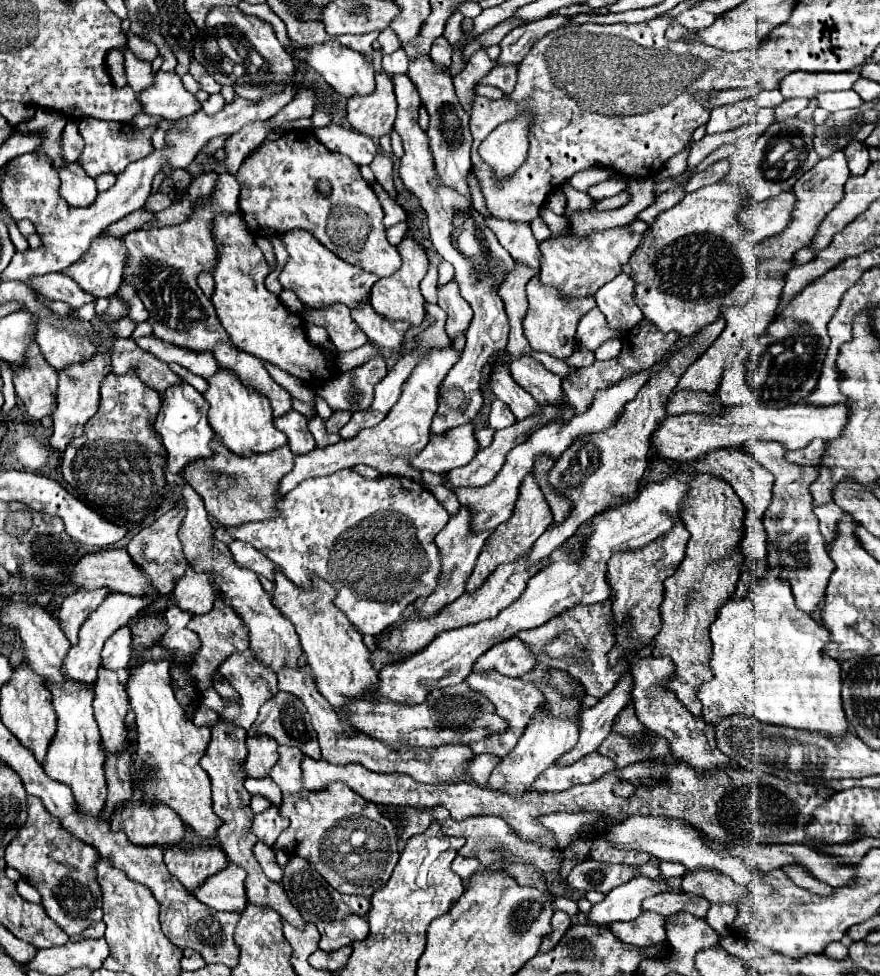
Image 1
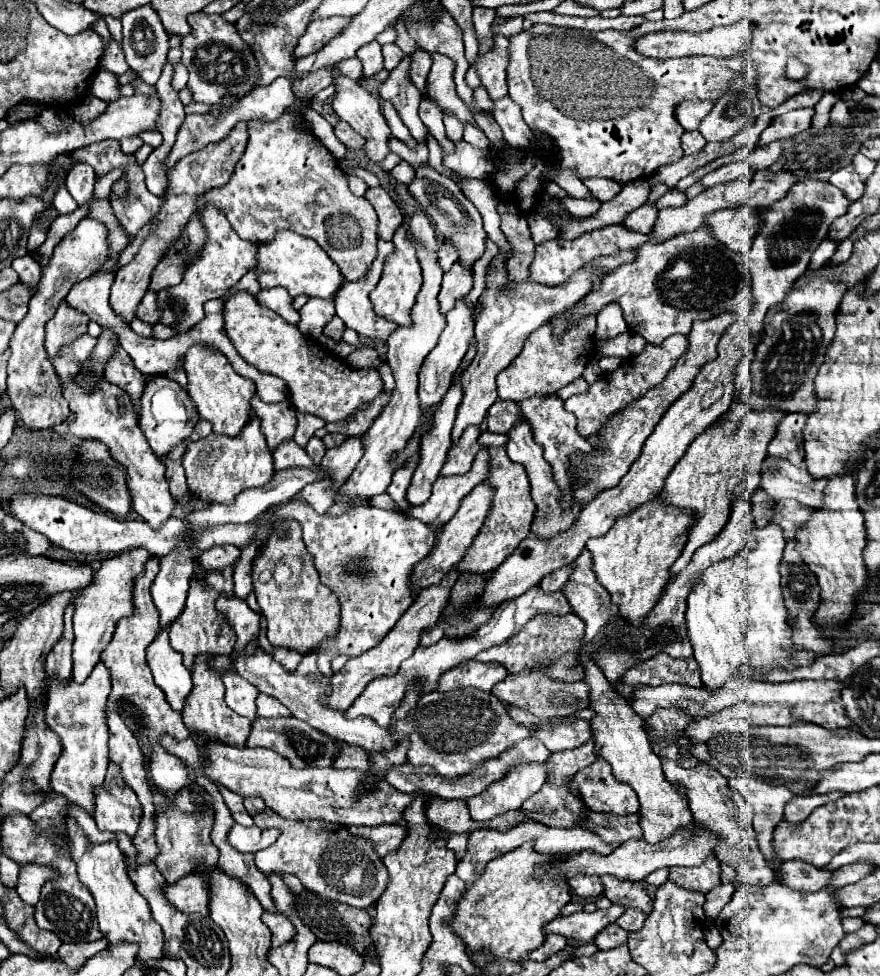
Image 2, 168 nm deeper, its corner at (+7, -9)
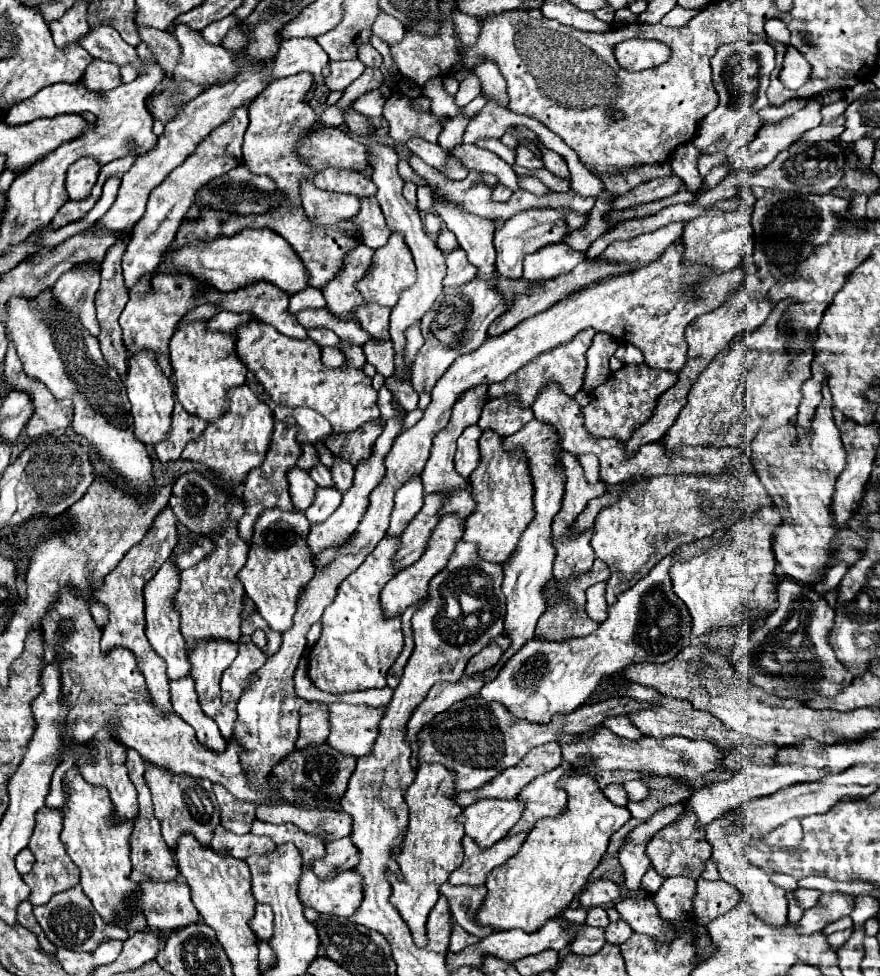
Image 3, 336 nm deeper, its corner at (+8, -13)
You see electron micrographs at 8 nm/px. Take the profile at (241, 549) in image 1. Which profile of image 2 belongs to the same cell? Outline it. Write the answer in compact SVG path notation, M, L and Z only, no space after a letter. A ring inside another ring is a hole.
M226 544L226 546L212 546L208 550L202 550L196 560L206 570L220 570L226 566L234 566L236 556L240 556L240 550L232 548L232 544Z

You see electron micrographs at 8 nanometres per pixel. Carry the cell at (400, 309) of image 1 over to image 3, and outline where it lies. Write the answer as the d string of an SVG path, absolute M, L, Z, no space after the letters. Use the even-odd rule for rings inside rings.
M391 234L389 242L383 248L375 250L371 268L365 278L357 284L357 288L367 302L393 308L399 302L399 292L403 292L403 288L411 288L411 284L415 284L415 264L411 260L411 252L401 234Z

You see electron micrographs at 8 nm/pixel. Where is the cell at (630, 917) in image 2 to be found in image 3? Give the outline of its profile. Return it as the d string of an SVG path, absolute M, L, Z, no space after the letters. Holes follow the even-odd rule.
M619 920L619 922L611 922L605 928L605 934L607 934L607 942L621 944L621 942L625 942L633 934L633 930L631 930L631 926L625 920Z

